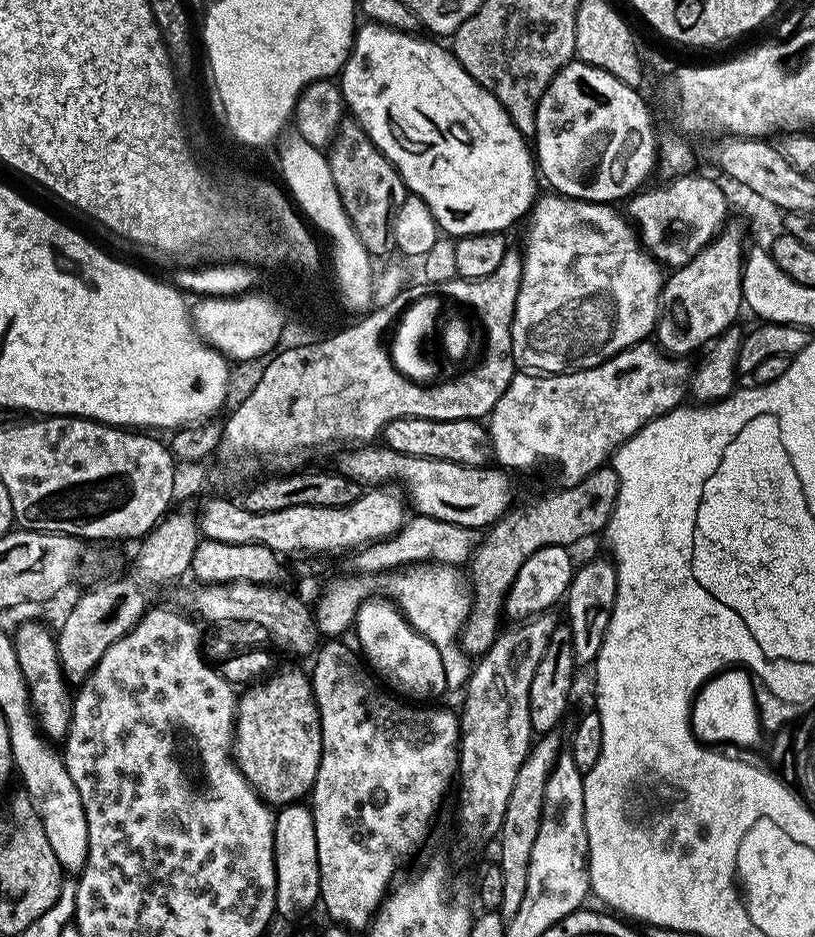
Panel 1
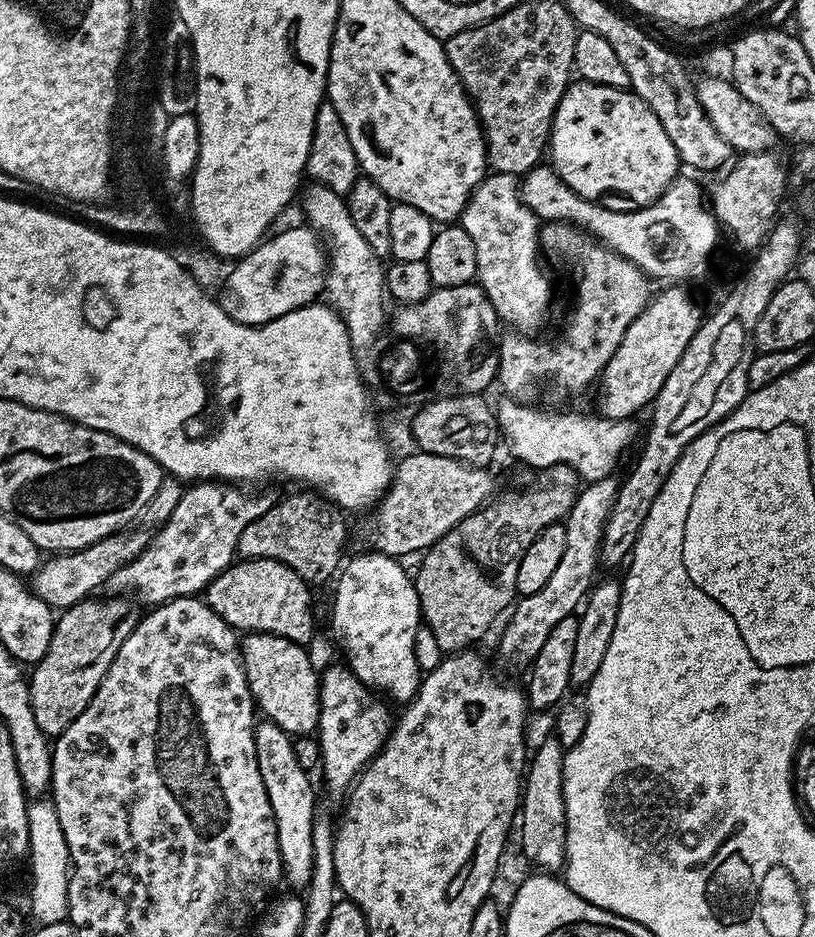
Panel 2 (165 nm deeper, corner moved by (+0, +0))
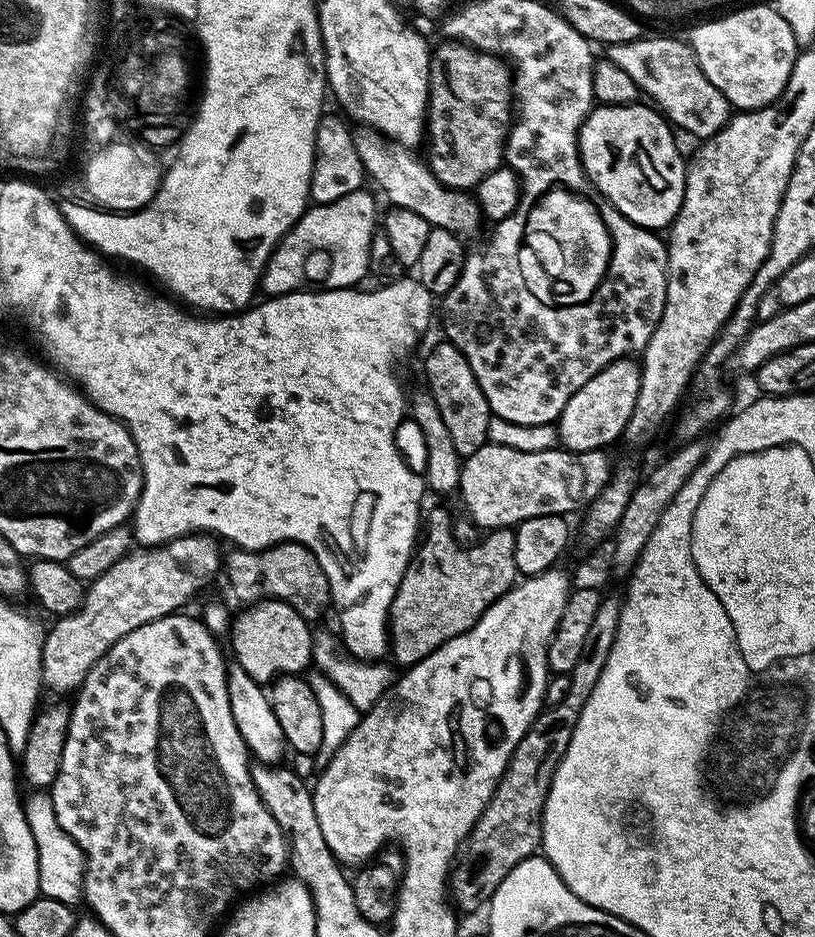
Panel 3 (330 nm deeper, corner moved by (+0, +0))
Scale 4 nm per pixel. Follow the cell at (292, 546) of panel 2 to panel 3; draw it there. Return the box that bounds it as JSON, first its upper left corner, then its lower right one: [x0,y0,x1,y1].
[222,542,332,622]

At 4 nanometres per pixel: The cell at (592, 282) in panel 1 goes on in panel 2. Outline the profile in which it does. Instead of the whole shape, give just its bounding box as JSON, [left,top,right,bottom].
[458,172,552,334]

